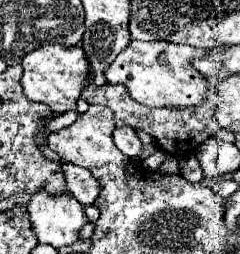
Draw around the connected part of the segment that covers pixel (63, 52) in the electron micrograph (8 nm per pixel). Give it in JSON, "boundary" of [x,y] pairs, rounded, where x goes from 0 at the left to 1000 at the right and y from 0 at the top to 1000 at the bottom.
{"boundary":[[[200,173],[200,181],[175,181],[167,197],[133,197],[125,213],[108,213],[83,252],[100,268],[92,346],[117,386],[208,417],[225,441],[275,441],[317,425],[317,394],[333,386],[333,362],[350,346],[350,307],[375,276],[342,189]]]}

